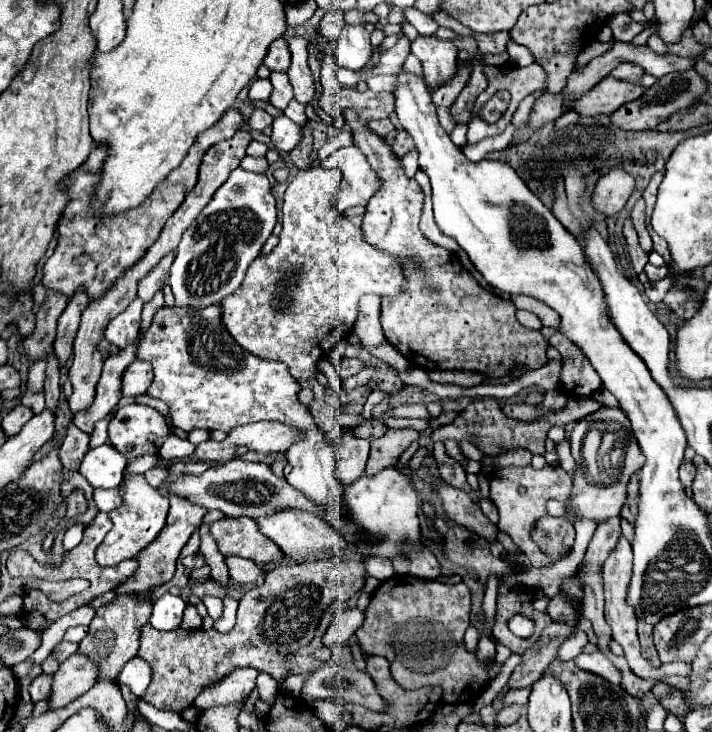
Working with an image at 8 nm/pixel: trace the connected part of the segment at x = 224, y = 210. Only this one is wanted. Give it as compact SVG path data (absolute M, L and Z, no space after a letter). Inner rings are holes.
M243 168L233 170L221 190L213 196L213 202L209 202L209 206L199 214L197 224L185 230L181 246L177 248L169 270L175 308L203 310L205 306L219 304L225 296L235 292L251 262L261 256L261 248L273 234L275 224L277 206L267 176L253 174Z

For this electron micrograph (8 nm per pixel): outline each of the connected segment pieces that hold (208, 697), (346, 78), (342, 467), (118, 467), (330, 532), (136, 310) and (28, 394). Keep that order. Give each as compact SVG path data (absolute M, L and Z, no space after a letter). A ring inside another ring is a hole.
M237 668L231 674L227 674L223 680L211 684L205 688L197 700L195 708L205 710L215 704L229 704L229 702L239 702L245 696L249 696L255 688L255 678L259 676L259 670L255 668Z
M339 66L339 70L337 70L337 78L339 78L339 82L341 82L343 86L349 86L349 88L355 88L355 86L357 86L357 82L359 82L357 72L345 70L343 66Z
M353 430L343 432L339 438L339 460L337 460L337 478L345 486L361 476L369 456L369 440L363 440L353 434Z
M97 446L87 452L81 464L81 474L93 488L115 488L123 480L127 458L113 446Z
M285 510L285 512L265 516L265 518L257 518L257 524L261 526L261 532L265 536L273 538L273 542L277 542L281 546L281 550L287 556L291 556L295 562L325 558L333 552L347 550L347 542L341 538L341 534L337 530L333 530L333 526L329 526L321 518L317 518L313 514L305 514L301 510Z
M135 298L119 316L115 316L109 326L105 328L105 338L117 346L117 348L125 348L127 344L131 344L137 334L139 334L139 324L141 324L141 310L143 310L143 300Z
M25 390L25 394L21 396L21 402L23 404L27 404L35 414L39 414L39 412L43 412L45 410L45 396L43 396L45 392L41 390L41 392L33 392L33 390Z

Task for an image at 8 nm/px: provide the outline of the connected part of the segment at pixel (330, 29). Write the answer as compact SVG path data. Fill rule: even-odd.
M335 10L335 12L327 12L321 22L319 22L319 32L323 38L327 40L333 40L341 34L345 26L345 12L343 10Z

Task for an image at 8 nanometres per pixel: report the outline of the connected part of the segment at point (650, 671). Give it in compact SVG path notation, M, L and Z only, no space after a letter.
M621 534L617 546L613 548L613 552L609 554L609 558L603 564L603 582L605 582L605 620L611 626L613 632L613 640L621 644L625 658L629 662L629 668L639 676L639 678L661 678L661 676L669 676L669 674L681 674L687 676L691 674L691 666L689 664L663 664L661 668L653 668L639 652L639 638L637 638L637 620L633 618L633 608L625 604L625 590L629 584L629 574L631 574L631 564L633 562L633 554L631 554L631 544L629 540Z

